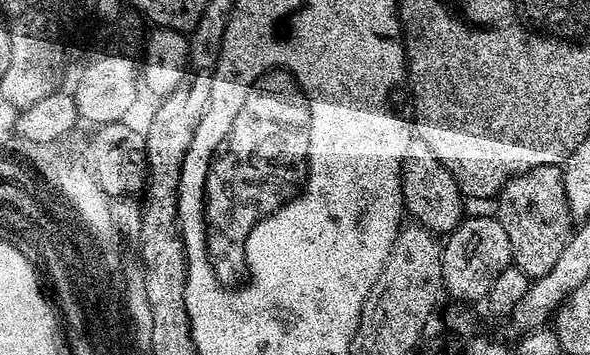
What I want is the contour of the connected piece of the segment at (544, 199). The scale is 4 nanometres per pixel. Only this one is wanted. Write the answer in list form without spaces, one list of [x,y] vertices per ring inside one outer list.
[[[562,166],[532,167],[514,176],[498,192],[496,216],[508,235],[508,243],[512,243],[513,264],[532,279],[548,275],[572,234],[572,218],[564,191]]]

